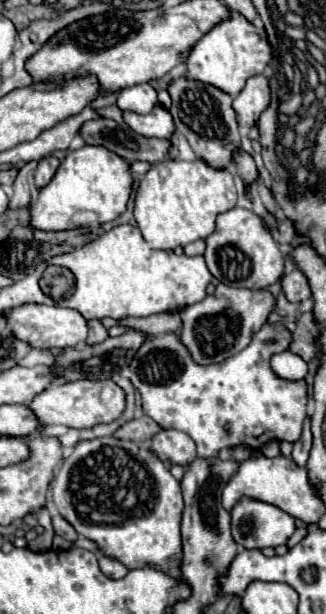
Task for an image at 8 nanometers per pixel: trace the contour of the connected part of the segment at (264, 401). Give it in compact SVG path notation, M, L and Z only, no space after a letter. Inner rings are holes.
M266 323L266 325L252 337L250 345L248 345L244 351L240 351L238 355L232 355L232 357L224 359L222 363L198 365L198 363L192 359L190 351L186 349L186 345L180 341L180 337L178 337L176 333L164 333L164 335L158 335L158 337L146 337L144 343L142 343L142 347L136 351L134 359L130 361L130 371L132 371L132 373L130 373L130 381L132 381L134 389L140 391L144 413L146 413L148 417L152 417L162 429L178 429L178 431L188 433L188 435L194 439L196 447L198 447L198 457L202 457L202 459L212 459L212 457L216 457L218 451L224 449L224 447L246 445L246 447L250 447L250 449L260 449L260 447L264 447L268 441L292 441L292 443L294 443L294 441L298 441L298 437L300 437L300 433L302 433L302 423L304 423L304 417L306 417L306 403L308 403L308 397L306 397L306 381L304 381L304 379L300 379L300 381L280 379L280 377L272 371L272 367L270 367L272 355L274 355L274 353L288 351L290 343L292 343L292 333L290 333L282 323Z

